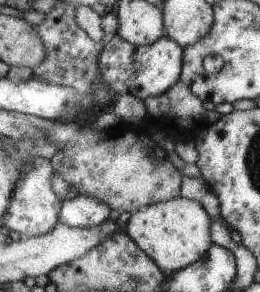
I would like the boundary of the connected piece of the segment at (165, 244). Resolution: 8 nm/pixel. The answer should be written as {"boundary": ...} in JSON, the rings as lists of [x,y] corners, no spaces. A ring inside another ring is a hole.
{"boundary":[[[177,197],[141,209],[129,218],[124,231],[148,254],[164,273],[194,265],[213,246],[213,222],[209,211],[198,201]]]}

